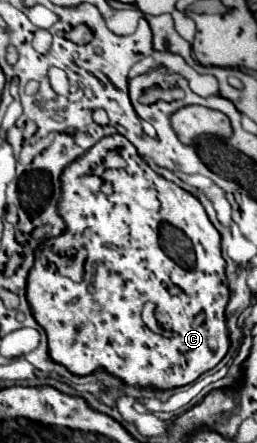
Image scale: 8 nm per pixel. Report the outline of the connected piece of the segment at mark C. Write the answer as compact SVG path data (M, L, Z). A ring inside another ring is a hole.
M122 134L102 138L80 158L72 160L64 168L60 182L62 196L58 200L58 214L64 220L66 230L58 238L54 238L54 244L58 244L58 250L62 250L62 254L70 254L84 244L88 250L88 258L84 264L86 274L82 282L60 276L58 268L52 262L34 264L28 274L26 300L36 322L46 330L50 358L56 364L66 366L76 376L88 376L96 370L104 370L134 388L162 392L196 382L204 372L212 370L230 350L230 334L226 328L226 306L230 300L230 288L226 280L226 260L222 256L222 238L210 222L200 200L178 184L156 174L148 166L148 162L136 152L134 144L128 142ZM118 150L130 152L124 166L120 166L122 170L112 170L110 158L116 158ZM162 222L180 228L192 240L196 252L194 270L180 268L164 254L158 242L158 226ZM156 300L162 300L162 310L160 304L156 310L156 314L160 316L158 324L162 328L162 334L154 334L140 318L142 306ZM78 324L82 326L80 332L76 332Z

